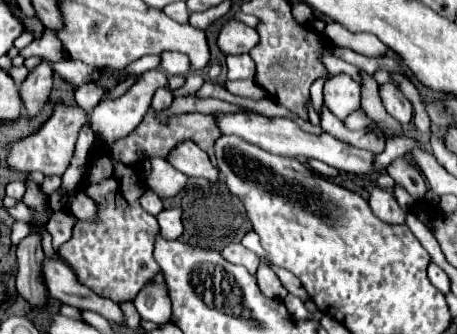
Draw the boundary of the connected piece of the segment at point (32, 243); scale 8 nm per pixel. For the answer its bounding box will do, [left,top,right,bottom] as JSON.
[17,234,47,306]

